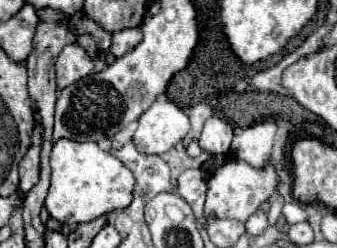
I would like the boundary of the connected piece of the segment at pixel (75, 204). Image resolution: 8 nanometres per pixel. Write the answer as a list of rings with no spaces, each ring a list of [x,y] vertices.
[[[61,138],[53,144],[51,152],[51,186],[45,198],[45,208],[51,218],[61,224],[77,226],[129,206],[133,186],[135,178],[131,170],[127,170],[113,154],[101,150],[95,142],[73,142]]]

